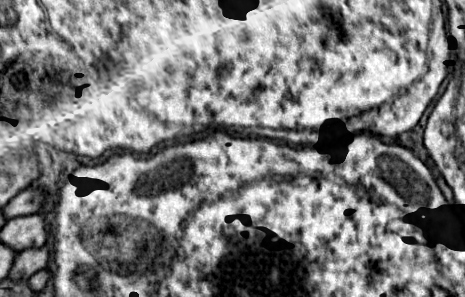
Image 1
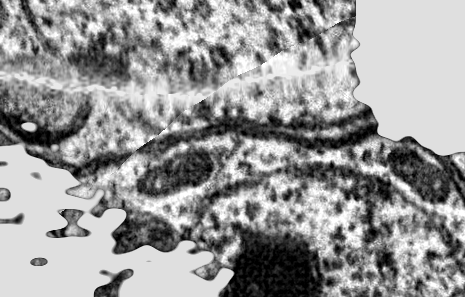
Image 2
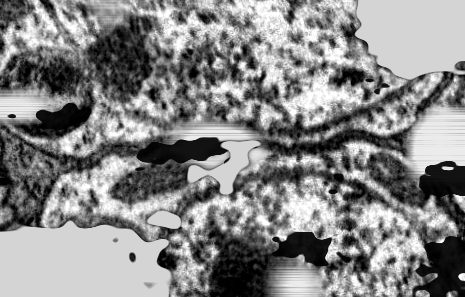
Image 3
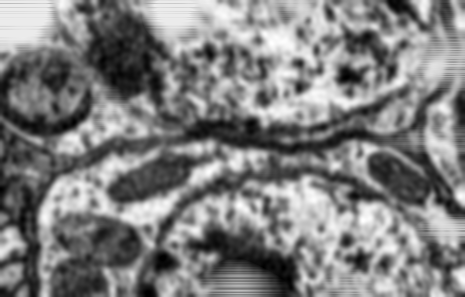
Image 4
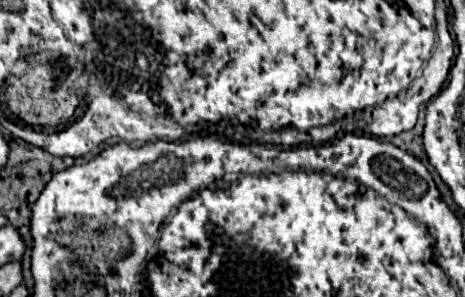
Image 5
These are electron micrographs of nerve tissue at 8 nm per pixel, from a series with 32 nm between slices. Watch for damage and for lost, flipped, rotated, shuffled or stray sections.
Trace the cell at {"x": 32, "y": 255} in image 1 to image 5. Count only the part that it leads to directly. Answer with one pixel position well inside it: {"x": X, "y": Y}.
{"x": 3, "y": 282}

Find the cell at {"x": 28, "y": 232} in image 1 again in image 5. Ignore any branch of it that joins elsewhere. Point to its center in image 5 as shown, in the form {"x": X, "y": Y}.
{"x": 4, "y": 246}

